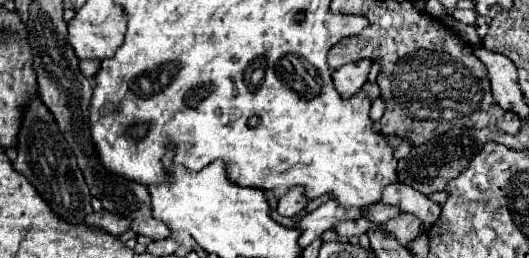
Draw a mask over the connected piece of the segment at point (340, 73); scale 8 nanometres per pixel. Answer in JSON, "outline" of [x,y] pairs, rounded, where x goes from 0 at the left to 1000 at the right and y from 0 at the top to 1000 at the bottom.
{"outline":[[[686,229],[686,236],[671,236],[660,252],[641,260],[629,283],[629,322],[633,345],[648,368],[648,376],[664,376],[667,360],[679,353],[679,337],[694,314],[694,283],[701,267],[701,236]]]}

